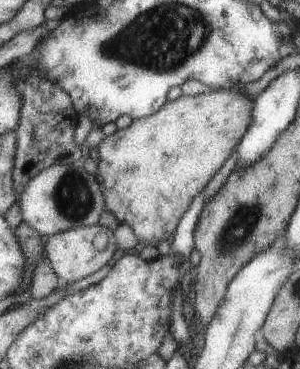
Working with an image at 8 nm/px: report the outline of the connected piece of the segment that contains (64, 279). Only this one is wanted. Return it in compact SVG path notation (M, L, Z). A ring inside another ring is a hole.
M99 224L62 231L50 235L46 241L43 255L49 260L60 284L73 283L95 273L113 257L117 249L113 231Z

